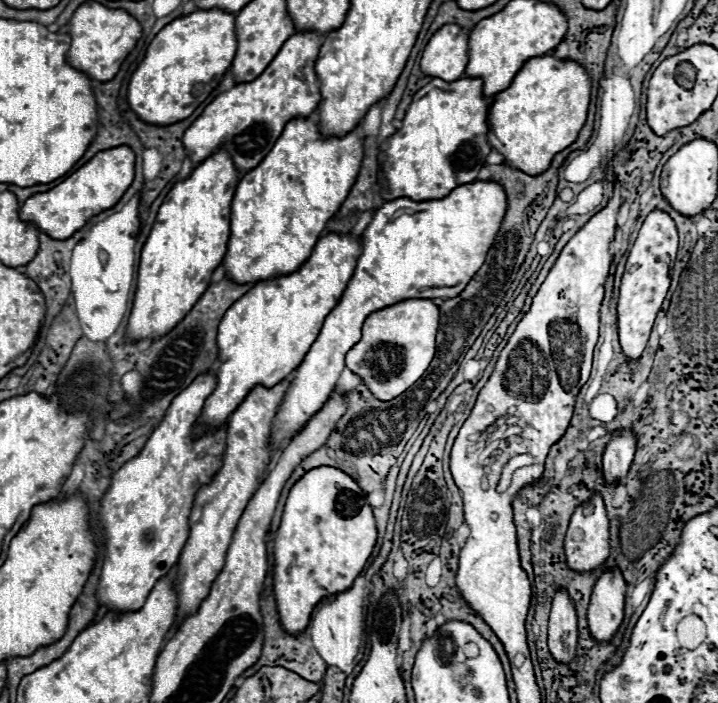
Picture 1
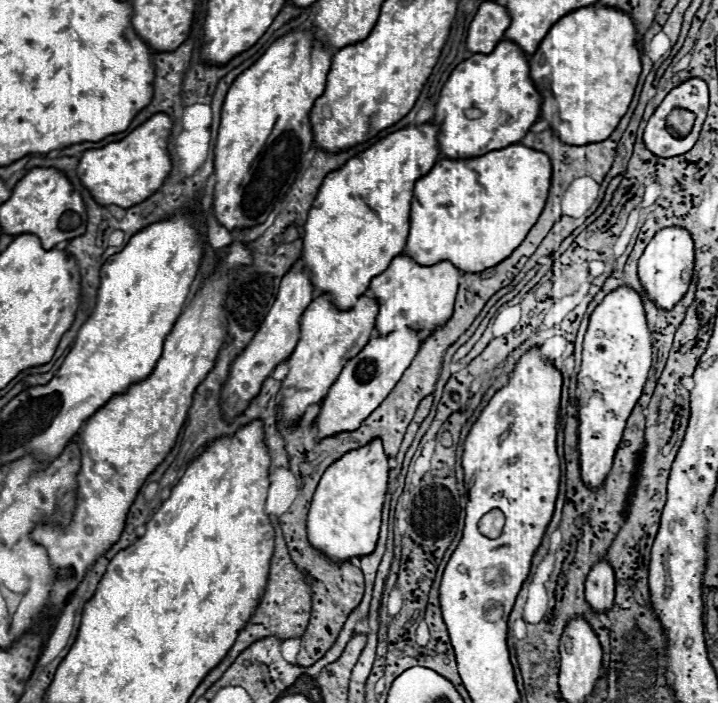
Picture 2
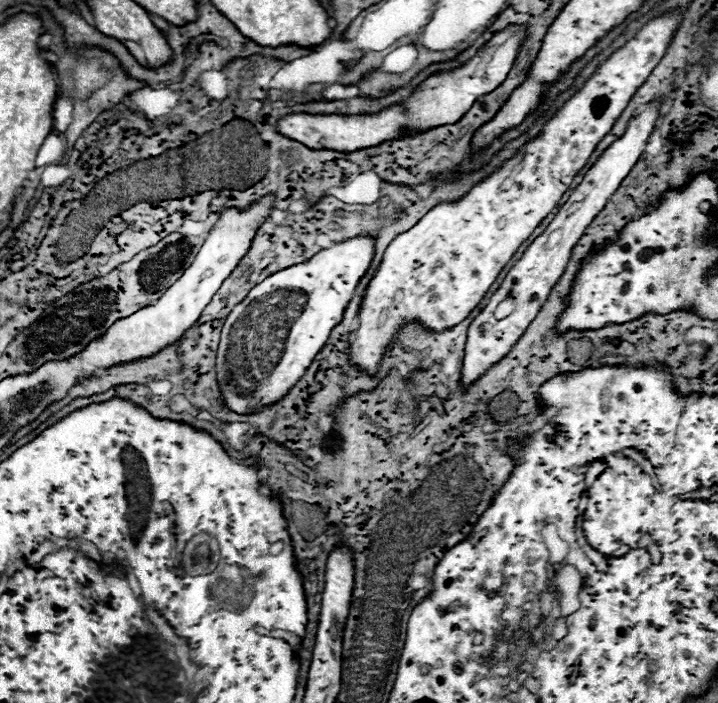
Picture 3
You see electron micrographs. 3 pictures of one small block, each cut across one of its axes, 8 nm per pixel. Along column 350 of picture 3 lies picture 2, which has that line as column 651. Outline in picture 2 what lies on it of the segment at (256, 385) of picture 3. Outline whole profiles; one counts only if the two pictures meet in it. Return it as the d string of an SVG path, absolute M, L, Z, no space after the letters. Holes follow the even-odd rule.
M668 226L656 232L656 236L648 242L640 262L638 262L638 276L644 284L648 296L656 302L658 308L670 310L674 308L682 296L686 294L694 274L694 240L692 234L682 226Z

